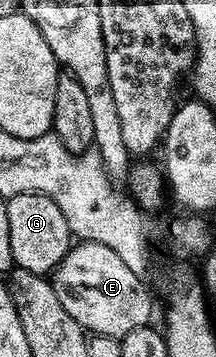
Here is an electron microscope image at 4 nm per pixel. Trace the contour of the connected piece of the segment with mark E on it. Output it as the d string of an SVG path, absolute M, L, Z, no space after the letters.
M81 240L73 243L66 258L50 276L54 294L66 306L70 318L78 322L88 334L110 334L122 337L138 326L148 324L152 316L152 296L141 276L134 274L110 246Z

